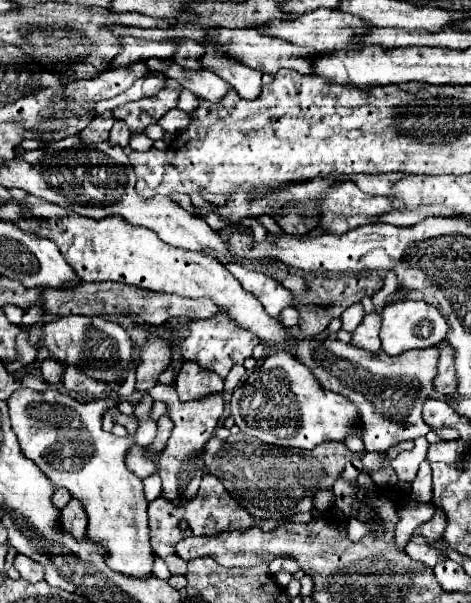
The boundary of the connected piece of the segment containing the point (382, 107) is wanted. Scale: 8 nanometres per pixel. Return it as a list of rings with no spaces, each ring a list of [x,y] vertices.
[[[279,70],[273,76],[273,82],[263,86],[259,98],[246,100],[241,98],[233,88],[217,102],[209,102],[199,98],[199,106],[191,112],[191,122],[185,130],[181,130],[175,138],[175,142],[165,148],[157,150],[151,148],[147,152],[129,152],[129,162],[135,168],[137,174],[137,194],[145,198],[153,198],[157,194],[173,196],[173,194],[221,194],[231,196],[237,192],[247,192],[249,196],[265,196],[269,192],[283,190],[291,184],[309,182],[313,178],[337,178],[337,176],[349,176],[349,174],[377,174],[377,172],[407,172],[407,174],[431,174],[439,176],[439,156],[435,156],[435,132],[431,130],[405,130],[407,120],[415,120],[415,104],[425,104],[425,100],[417,100],[417,82],[407,84],[389,84],[389,86],[375,86],[375,88],[343,88],[339,84],[323,84],[323,80],[315,80],[311,74],[299,74],[295,70]]]

